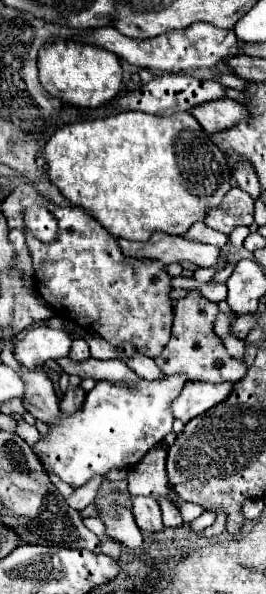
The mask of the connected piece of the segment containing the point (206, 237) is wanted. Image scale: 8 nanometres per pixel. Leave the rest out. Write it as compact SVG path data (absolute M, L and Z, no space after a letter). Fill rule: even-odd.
M196 222L190 226L190 232L182 234L184 238L190 238L194 242L204 242L204 244L214 244L218 248L222 248L226 242L228 242L228 236L226 234L220 234L220 232L214 232L210 230L204 222Z

